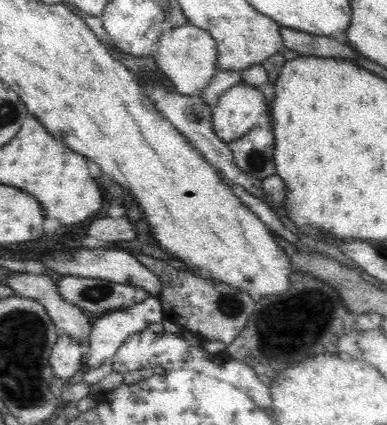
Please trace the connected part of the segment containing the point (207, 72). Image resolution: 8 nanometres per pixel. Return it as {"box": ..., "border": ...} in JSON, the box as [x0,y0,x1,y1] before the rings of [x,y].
{"box":[152,21,218,97],"border":[[[187,21],[182,26],[168,24],[160,36],[156,50],[152,53],[158,69],[164,72],[164,77],[170,80],[178,94],[192,97],[201,92],[216,75],[218,50],[216,40],[207,30],[202,30]]]}

